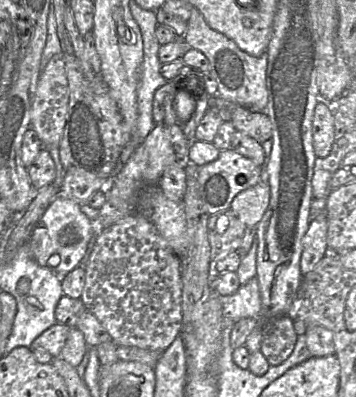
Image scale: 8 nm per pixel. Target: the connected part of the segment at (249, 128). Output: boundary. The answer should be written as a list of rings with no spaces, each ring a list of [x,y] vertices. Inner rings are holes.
[[[236,107],[230,118],[236,131],[245,133],[258,143],[272,139],[271,122],[265,112],[254,112],[245,107]]]

